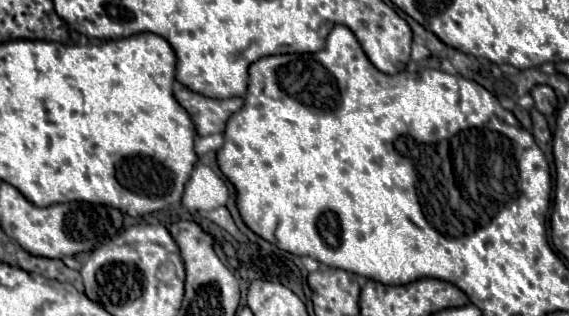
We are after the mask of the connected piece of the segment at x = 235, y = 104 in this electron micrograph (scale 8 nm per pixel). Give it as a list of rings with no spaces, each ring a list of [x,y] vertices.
[[[175,86],[175,98],[193,118],[199,136],[223,132],[229,116],[235,114],[237,110],[241,110],[245,104],[243,98],[215,100],[215,98],[207,98],[203,94],[191,92],[187,88],[181,88],[181,86]]]

